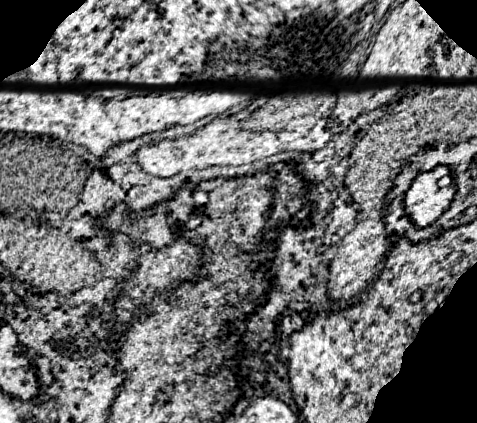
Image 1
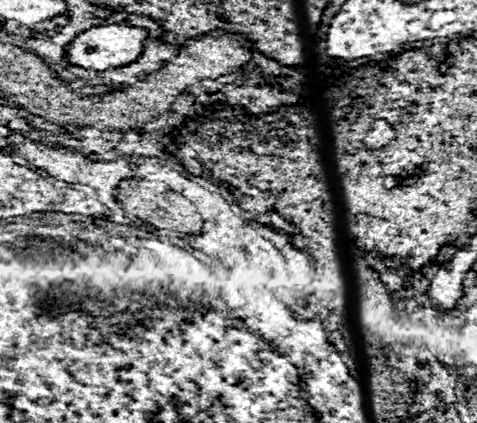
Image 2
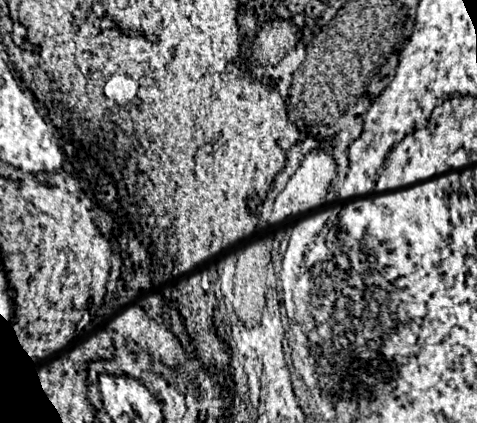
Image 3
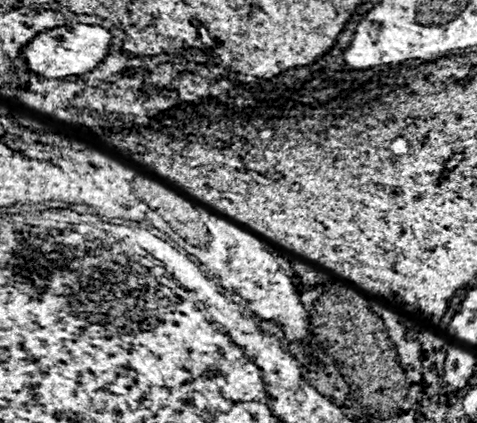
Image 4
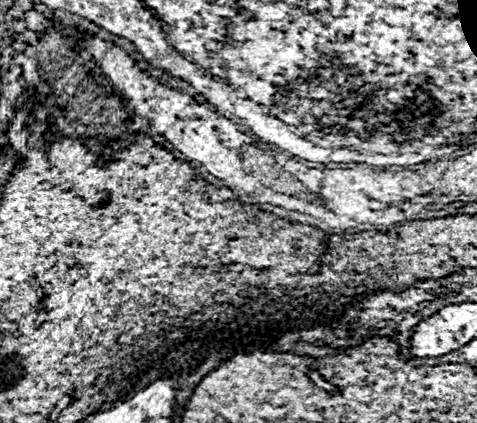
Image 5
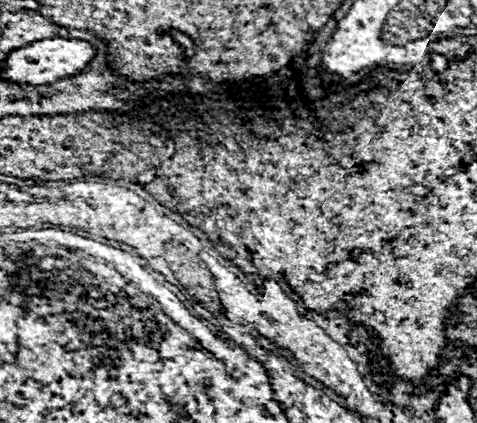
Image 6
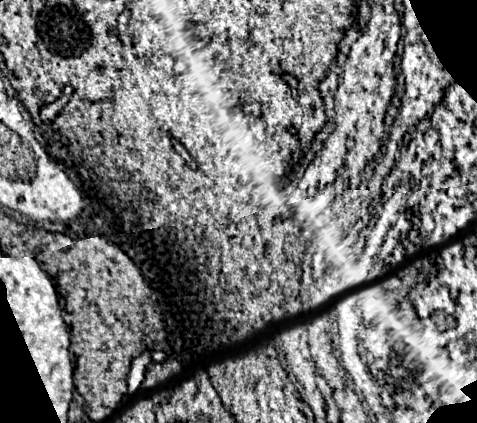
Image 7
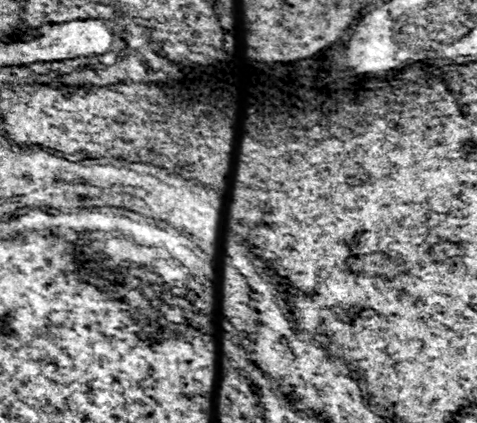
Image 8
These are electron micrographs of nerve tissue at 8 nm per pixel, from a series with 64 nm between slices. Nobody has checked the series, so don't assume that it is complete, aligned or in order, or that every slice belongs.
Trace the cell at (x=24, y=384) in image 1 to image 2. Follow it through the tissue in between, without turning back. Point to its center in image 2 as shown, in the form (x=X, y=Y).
(x=446, y=289)

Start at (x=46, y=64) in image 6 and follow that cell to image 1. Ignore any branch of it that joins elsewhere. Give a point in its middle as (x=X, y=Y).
(x=431, y=192)

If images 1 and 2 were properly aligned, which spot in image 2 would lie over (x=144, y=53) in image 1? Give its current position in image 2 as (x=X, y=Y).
(x=196, y=370)

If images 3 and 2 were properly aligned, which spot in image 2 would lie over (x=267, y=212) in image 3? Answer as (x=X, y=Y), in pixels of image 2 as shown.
(x=270, y=242)

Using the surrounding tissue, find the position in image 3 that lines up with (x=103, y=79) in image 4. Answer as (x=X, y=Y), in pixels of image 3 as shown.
(x=151, y=379)

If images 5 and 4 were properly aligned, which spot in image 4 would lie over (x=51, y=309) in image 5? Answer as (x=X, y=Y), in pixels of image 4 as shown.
(x=440, y=170)

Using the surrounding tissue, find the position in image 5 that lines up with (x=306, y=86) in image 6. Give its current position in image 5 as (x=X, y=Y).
(x=190, y=355)

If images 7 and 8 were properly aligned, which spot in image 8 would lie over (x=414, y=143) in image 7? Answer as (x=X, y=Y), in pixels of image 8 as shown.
(x=249, y=394)

